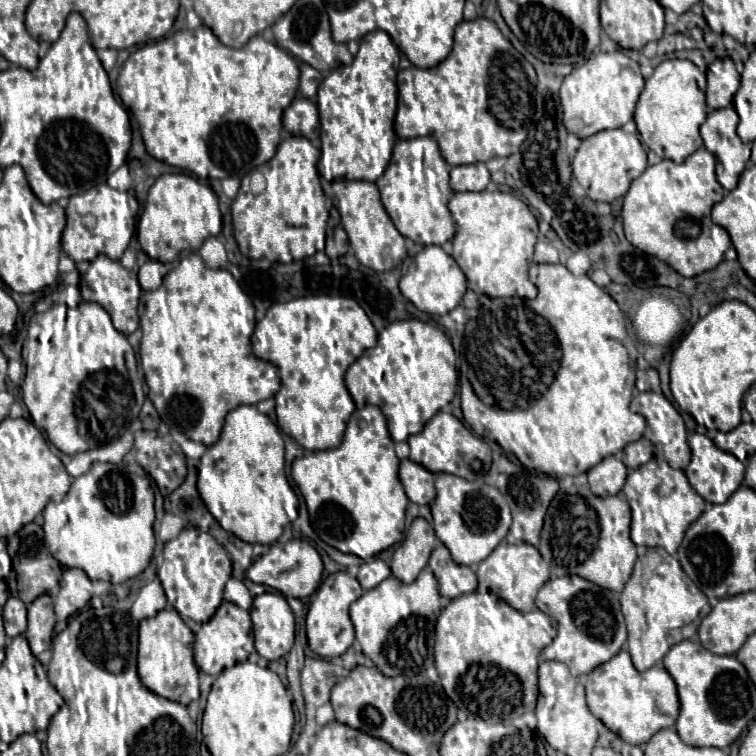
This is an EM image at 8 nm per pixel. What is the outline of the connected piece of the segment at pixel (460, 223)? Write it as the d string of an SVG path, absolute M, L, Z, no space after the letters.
M483 190L483 192L457 192L449 200L449 210L453 214L453 220L457 222L457 234L453 238L453 254L451 256L463 270L468 289L477 294L487 294L491 298L499 298L499 296L519 296L519 298L529 298L529 300L535 298L537 288L529 280L527 270L533 262L533 248L537 242L539 228L537 228L535 216L527 208L527 204L507 192Z

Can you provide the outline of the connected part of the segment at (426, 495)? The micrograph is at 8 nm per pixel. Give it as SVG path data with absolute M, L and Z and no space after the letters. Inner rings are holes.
M401 460L399 478L401 478L411 502L423 506L423 504L431 504L435 500L433 474L427 468L423 468L421 464L415 464L411 460Z

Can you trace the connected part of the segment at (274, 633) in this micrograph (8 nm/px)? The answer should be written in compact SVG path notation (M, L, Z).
M265 592L253 598L251 606L255 650L267 660L283 658L295 638L295 618L281 594Z

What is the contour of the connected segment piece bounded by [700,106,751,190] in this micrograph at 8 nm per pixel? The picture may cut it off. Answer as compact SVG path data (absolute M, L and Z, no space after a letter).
M733 106L713 110L700 127L705 148L717 158L717 180L725 190L733 190L749 162L751 148L737 136L739 116Z

